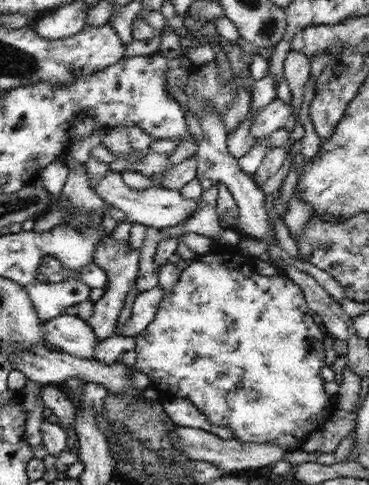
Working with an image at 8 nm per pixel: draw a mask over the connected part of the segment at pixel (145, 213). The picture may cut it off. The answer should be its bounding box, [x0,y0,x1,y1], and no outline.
[96,172,203,229]

